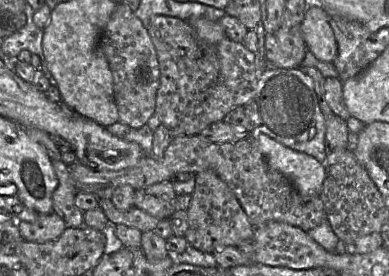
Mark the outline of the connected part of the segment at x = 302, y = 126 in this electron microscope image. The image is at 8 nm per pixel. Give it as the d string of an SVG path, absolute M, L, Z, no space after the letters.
M269 66L258 78L253 101L257 105L260 119L256 130L252 132L266 134L286 147L314 157L327 167L325 144L326 116L320 107L315 85L310 76L305 74L300 68L285 69Z

